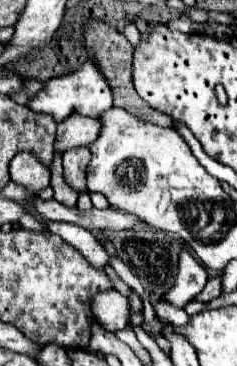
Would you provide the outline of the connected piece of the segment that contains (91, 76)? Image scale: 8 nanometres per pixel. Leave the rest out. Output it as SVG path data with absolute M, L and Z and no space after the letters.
M86 61L78 71L54 77L46 81L46 85L36 93L32 101L28 101L28 107L36 113L48 113L56 123L70 117L70 113L80 113L86 117L98 117L102 111L112 107L112 91L108 89L108 83L104 81L100 69L92 61Z

